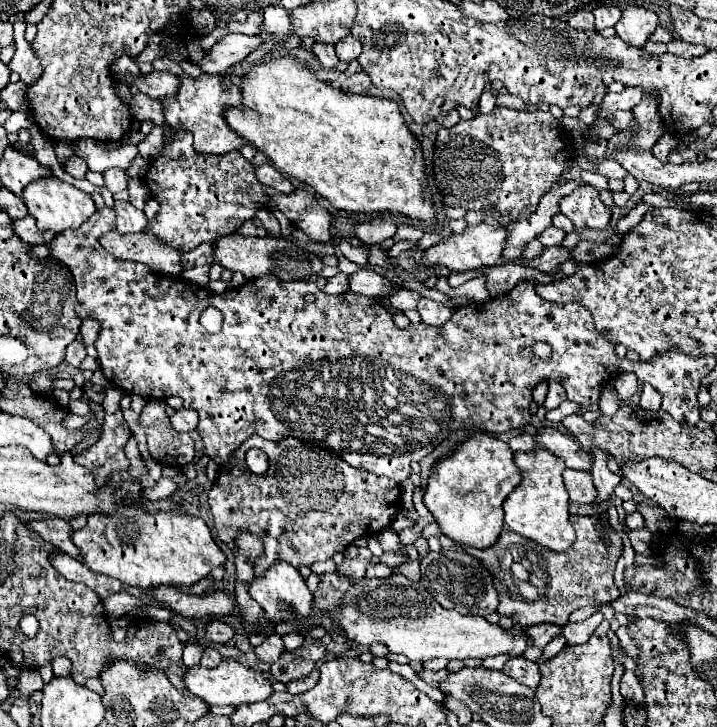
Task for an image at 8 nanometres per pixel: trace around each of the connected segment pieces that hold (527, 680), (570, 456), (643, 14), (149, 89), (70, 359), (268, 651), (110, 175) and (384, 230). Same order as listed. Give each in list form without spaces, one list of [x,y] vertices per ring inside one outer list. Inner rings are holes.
[[[509,658],[503,668],[501,668],[507,676],[515,678],[517,682],[529,686],[531,690],[535,690],[539,686],[539,680],[541,680],[541,674],[539,674],[539,668],[537,668],[537,662],[531,662],[527,658]]]
[[[539,428],[535,434],[537,444],[545,446],[549,452],[559,456],[567,468],[577,468],[577,470],[591,470],[593,458],[587,450],[583,450],[571,436],[561,434],[553,428]]]
[[[629,4],[623,8],[623,18],[617,22],[615,30],[617,36],[621,36],[621,40],[627,42],[629,46],[643,48],[657,26],[659,26],[659,18],[653,10]]]
[[[153,70],[151,76],[147,76],[147,78],[139,76],[133,86],[137,86],[139,92],[143,92],[143,94],[147,94],[151,98],[165,98],[165,96],[177,94],[179,78],[173,76],[173,74],[169,74],[169,72]]]
[[[73,340],[67,348],[65,348],[65,362],[79,368],[81,362],[85,360],[87,352],[85,352],[85,344],[81,340]]]
[[[273,634],[273,636],[269,636],[263,644],[259,644],[259,646],[255,648],[255,654],[257,654],[257,658],[259,658],[261,662],[265,662],[265,664],[273,664],[273,662],[279,660],[283,648],[285,648],[285,646],[283,646],[281,636]]]
[[[109,168],[103,172],[105,176],[105,186],[115,194],[115,192],[121,192],[127,188],[127,174],[119,168]]]
[[[371,220],[355,226],[355,236],[365,244],[381,244],[383,240],[389,240],[395,234],[397,226],[383,220]]]

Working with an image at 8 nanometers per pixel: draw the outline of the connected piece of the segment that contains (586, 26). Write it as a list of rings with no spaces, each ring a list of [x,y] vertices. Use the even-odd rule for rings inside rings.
[[[581,10],[573,16],[569,16],[567,20],[573,28],[579,28],[579,30],[593,30],[595,28],[595,22],[593,22],[593,12],[589,10]]]

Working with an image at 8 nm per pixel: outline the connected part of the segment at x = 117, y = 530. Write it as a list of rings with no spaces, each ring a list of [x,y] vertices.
[[[119,506],[113,518],[105,518],[105,514],[93,514],[93,518],[87,518],[87,524],[73,534],[73,542],[81,550],[85,566],[89,566],[93,572],[107,574],[129,586],[139,586],[139,588],[161,586],[161,584],[193,586],[195,582],[209,576],[213,568],[225,564],[225,554],[215,544],[205,520],[189,514],[179,514],[175,510],[147,512],[141,510],[139,506]]]

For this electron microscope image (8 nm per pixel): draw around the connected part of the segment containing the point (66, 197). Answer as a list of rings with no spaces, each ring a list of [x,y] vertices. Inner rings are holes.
[[[43,178],[43,180],[33,182],[31,186],[27,186],[23,190],[23,200],[25,200],[29,214],[37,220],[37,228],[53,230],[55,234],[59,234],[63,230],[77,230],[97,210],[95,202],[89,194],[85,194],[79,188],[75,188],[67,182],[61,182],[57,178]]]

